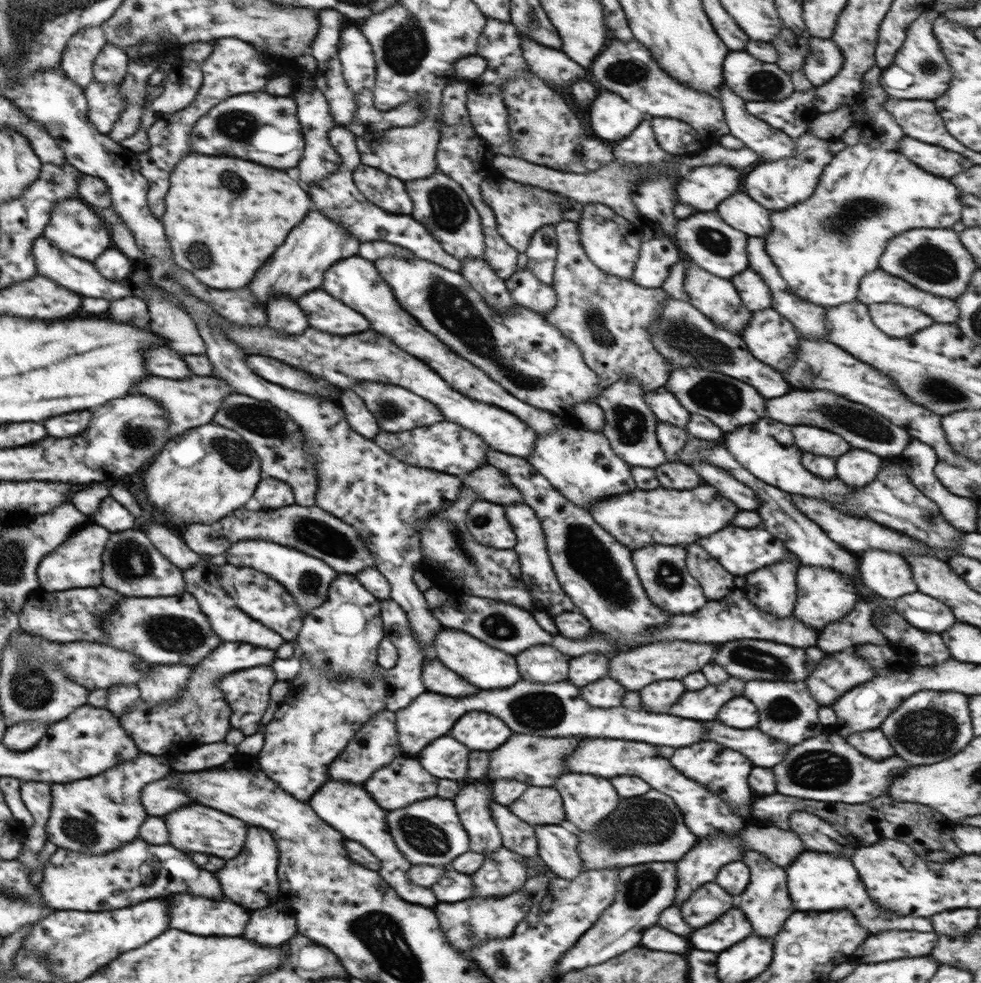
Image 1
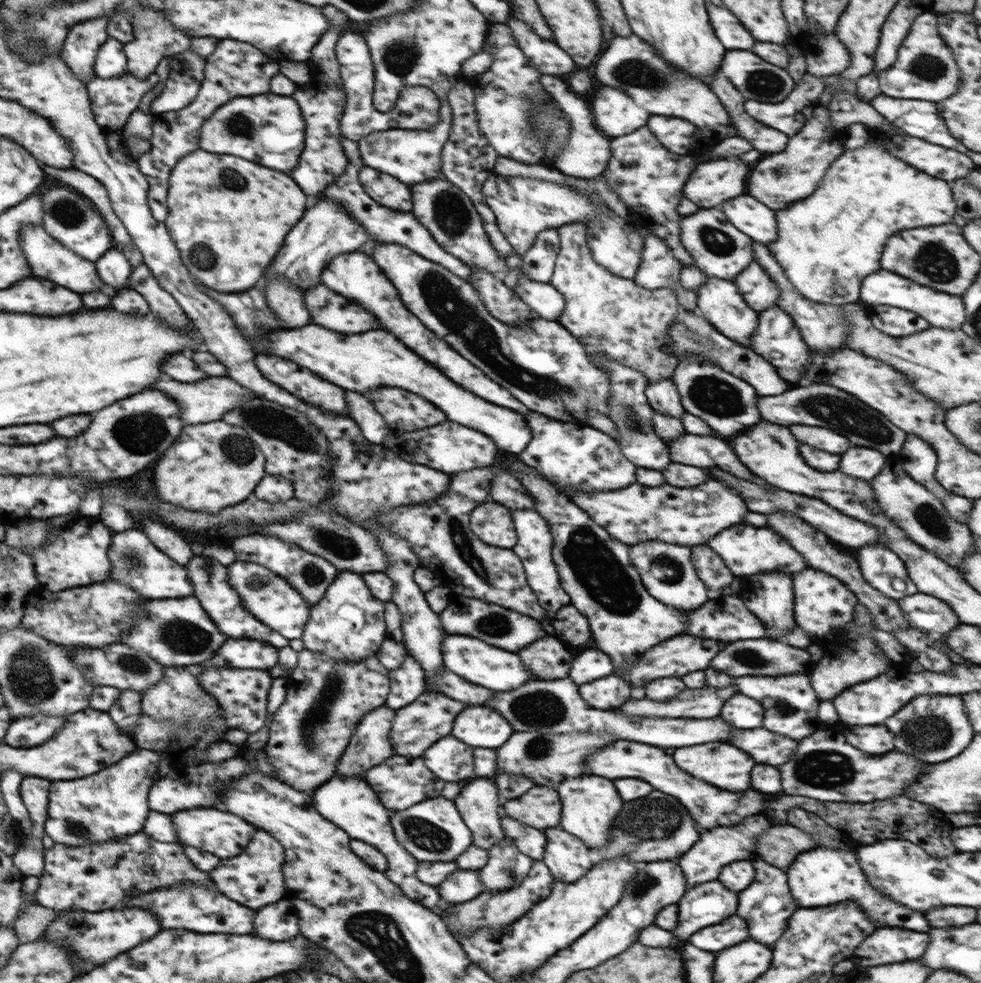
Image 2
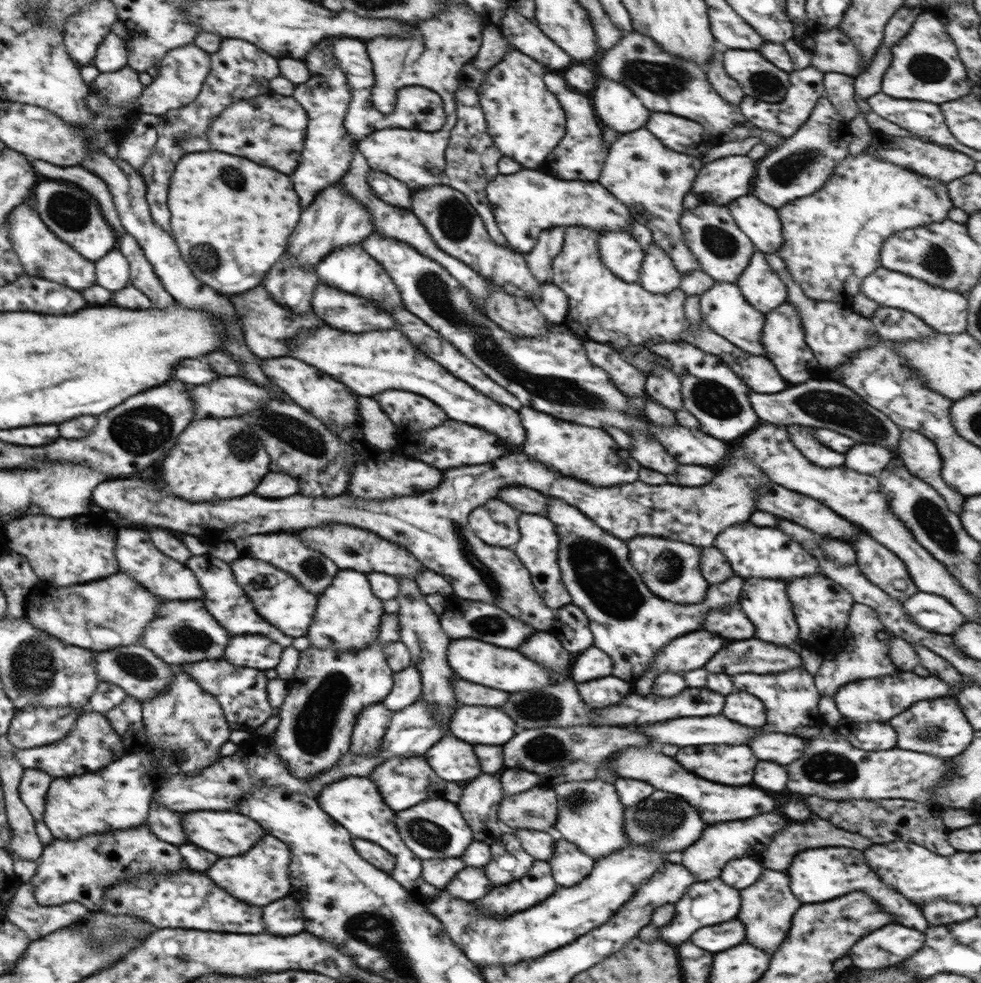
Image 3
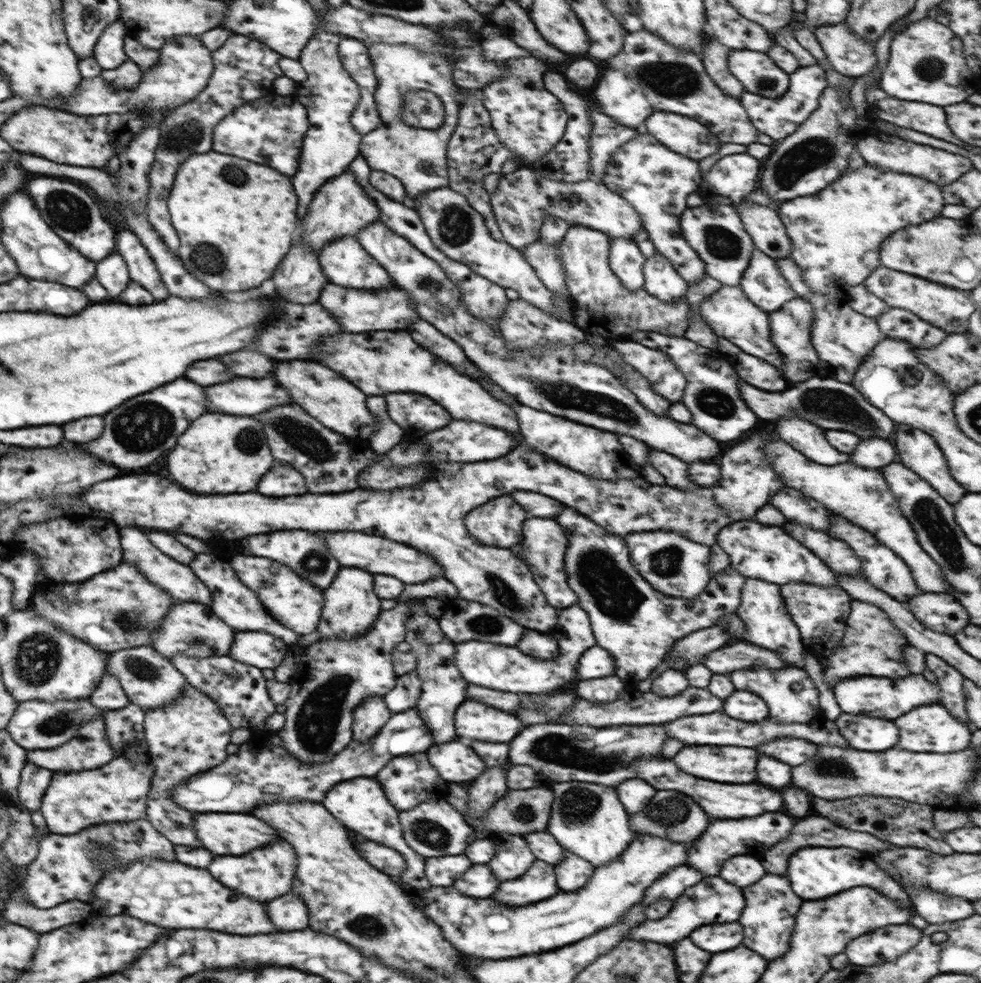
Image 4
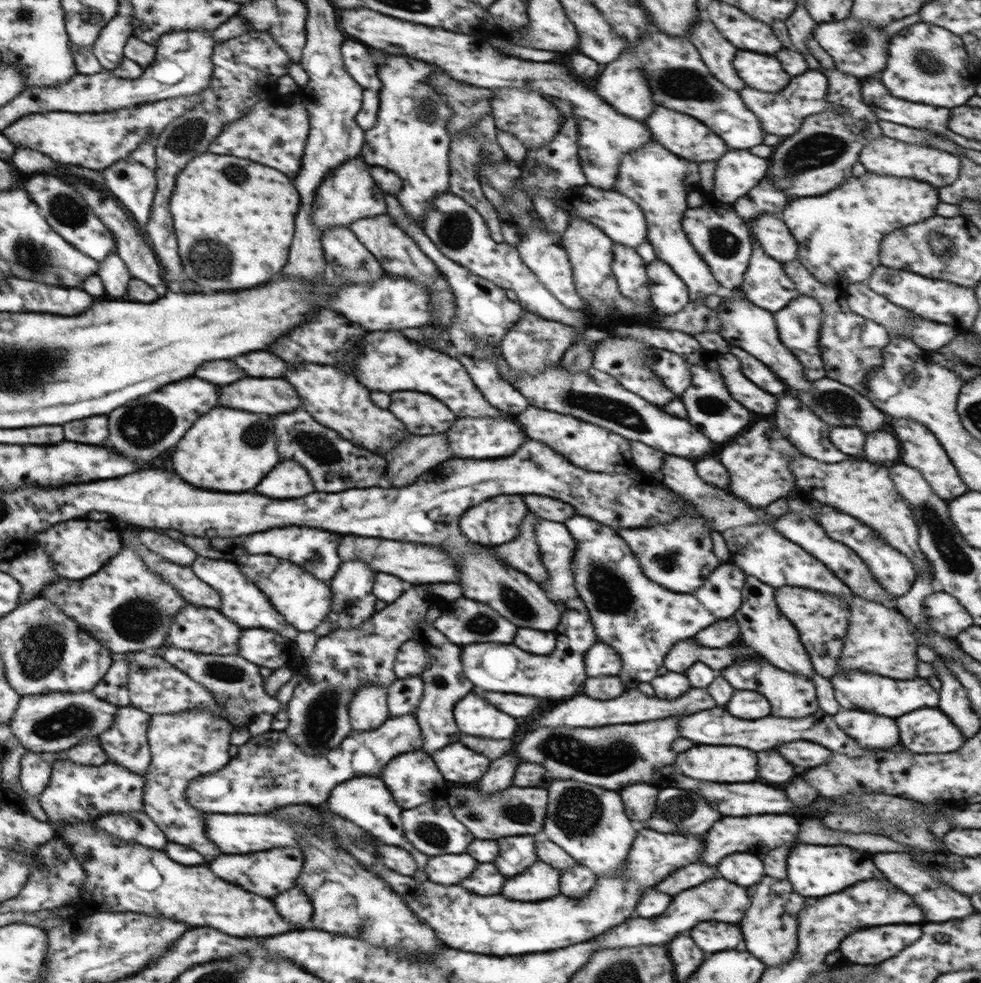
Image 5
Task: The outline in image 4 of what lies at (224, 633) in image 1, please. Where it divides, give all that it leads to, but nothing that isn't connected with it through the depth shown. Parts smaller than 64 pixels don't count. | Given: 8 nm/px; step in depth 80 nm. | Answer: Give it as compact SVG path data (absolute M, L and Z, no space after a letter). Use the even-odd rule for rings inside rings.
M200 553L188 564L194 570L194 574L206 584L206 588L210 588L212 600L208 605L211 611L220 620L223 620L228 626L232 626L238 632L267 632L276 638L282 639L287 644L297 644L299 636L293 630L282 626L275 618L272 618L260 600L258 600L258 596L254 592L250 592L250 588L246 588L236 578L236 574L230 568L230 564L222 562L222 558L218 560L216 556L216 554L212 553Z

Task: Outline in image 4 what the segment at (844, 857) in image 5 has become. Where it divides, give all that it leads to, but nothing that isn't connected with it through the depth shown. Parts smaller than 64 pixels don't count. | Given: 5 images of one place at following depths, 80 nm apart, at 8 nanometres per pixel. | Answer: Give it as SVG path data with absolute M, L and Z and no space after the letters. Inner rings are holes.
M802 848L798 850L790 862L788 862L788 880L792 884L792 890L802 898L802 900L820 900L820 898L828 898L834 894L840 894L848 888L856 888L856 886L872 886L876 888L880 894L888 896L890 900L896 900L902 906L910 906L912 902L908 898L908 894L902 890L900 884L896 884L890 876L886 878L886 874L882 870L878 870L878 866L872 862L873 856L868 856L866 852L858 852L854 848Z

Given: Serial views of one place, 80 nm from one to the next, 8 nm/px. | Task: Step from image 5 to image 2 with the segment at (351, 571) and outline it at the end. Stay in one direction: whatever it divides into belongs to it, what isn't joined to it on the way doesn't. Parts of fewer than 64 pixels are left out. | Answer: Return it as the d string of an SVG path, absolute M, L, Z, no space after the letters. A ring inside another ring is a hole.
M340 571L324 598L311 607L300 640L305 650L325 654L334 660L361 662L377 654L388 636L385 602L370 592L360 573Z

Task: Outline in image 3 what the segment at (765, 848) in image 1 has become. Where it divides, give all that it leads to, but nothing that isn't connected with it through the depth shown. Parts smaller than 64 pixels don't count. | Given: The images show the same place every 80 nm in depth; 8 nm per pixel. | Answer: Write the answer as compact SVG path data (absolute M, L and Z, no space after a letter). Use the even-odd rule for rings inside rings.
M812 820L804 824L792 824L788 830L782 830L778 836L774 836L772 844L766 846L762 852L762 864L764 868L780 870L784 872L794 861L794 856L808 848L822 848L822 846L846 846L854 850L862 850L870 846L872 842L868 838L860 838L856 834L838 830L826 820Z

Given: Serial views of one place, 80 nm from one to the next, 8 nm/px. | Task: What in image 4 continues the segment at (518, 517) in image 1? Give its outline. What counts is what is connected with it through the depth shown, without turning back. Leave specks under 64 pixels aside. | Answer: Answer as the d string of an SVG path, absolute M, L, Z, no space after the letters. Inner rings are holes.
M528 516L523 522L523 558L532 571L534 582L544 592L546 600L554 608L568 608L577 601L576 593L568 586L564 570L564 553L567 538L562 527L555 519Z

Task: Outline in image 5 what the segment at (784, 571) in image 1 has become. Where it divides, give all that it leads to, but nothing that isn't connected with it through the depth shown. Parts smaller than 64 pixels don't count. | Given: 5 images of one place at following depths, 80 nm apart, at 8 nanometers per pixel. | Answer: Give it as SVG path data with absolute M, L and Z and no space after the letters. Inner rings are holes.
M747 576L742 598L740 610L737 610L732 616L740 626L740 640L752 646L756 652L760 652L764 659L776 668L804 675L804 678L811 678L814 672L811 658L800 640L796 627L780 614L775 599L775 588L753 576Z

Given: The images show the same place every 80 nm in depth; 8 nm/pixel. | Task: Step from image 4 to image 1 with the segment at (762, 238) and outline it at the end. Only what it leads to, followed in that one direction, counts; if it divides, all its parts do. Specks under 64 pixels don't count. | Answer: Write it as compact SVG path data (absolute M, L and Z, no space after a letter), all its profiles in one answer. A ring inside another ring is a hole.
M737 192L734 196L726 198L715 211L726 224L749 237L764 239L770 232L771 211L746 196L744 192Z

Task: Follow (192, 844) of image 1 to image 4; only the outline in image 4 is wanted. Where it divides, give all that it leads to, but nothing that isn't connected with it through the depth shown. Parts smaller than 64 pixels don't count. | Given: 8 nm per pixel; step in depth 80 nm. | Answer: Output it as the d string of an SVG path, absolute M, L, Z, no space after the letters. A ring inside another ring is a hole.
M224 812L220 814L196 814L194 816L194 830L196 830L196 836L198 840L204 844L206 850L214 852L214 854L220 854L220 856L240 856L240 854L246 854L250 850L264 846L264 844L270 844L274 840L280 840L278 834L274 834L274 830L264 824L262 820L254 818L254 816L248 816L248 814L226 814Z

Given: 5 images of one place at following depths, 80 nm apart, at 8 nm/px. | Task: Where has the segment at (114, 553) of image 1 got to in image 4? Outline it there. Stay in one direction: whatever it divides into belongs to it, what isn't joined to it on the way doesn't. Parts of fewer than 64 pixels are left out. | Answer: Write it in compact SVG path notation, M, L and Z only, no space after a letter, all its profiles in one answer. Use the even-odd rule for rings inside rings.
M134 528L119 529L120 542L122 542L122 560L135 566L142 576L146 577L152 584L158 588L165 590L170 596L179 601L190 601L208 605L212 600L211 592L194 576L194 572L184 566L178 564L177 560L170 558L167 554L162 554L158 548L152 546L152 542L144 532L134 530Z

